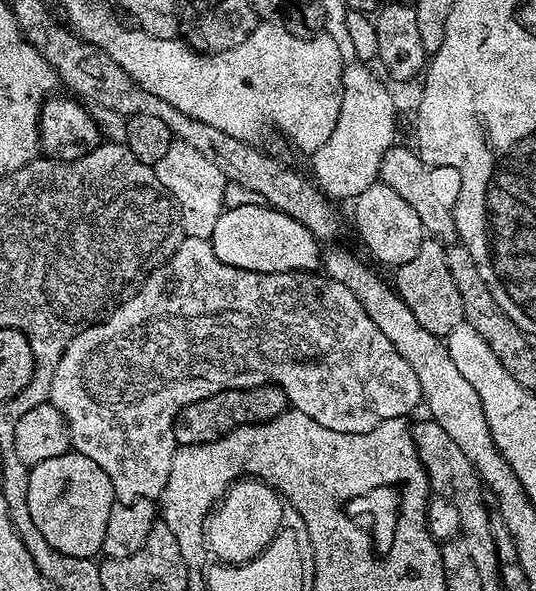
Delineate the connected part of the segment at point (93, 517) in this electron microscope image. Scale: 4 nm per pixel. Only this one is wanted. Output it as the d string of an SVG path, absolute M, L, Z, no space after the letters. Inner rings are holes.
M70 452L63 456L55 456L52 460L43 460L43 464L35 464L29 472L27 484L27 508L31 508L31 520L35 520L35 528L59 552L67 556L96 559L101 554L103 535L107 533L107 520L111 517L111 508L115 505L111 480L95 460L87 460L87 456Z

